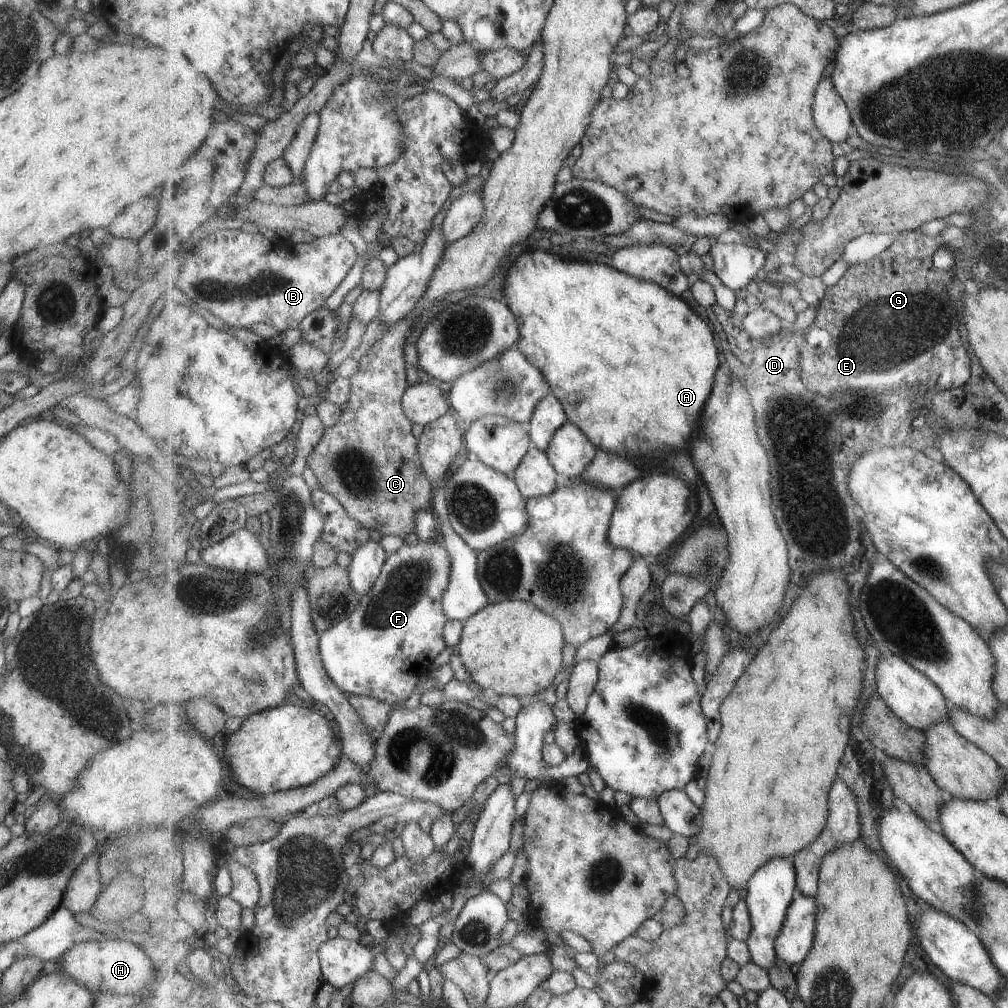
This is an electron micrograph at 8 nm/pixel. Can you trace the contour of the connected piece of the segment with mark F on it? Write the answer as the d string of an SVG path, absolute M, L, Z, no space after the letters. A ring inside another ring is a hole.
M419 539L414 544L404 543L396 551L389 554L387 562L383 565L381 574L376 580L376 583L362 596L359 608L349 616L341 621L339 624L333 626L332 629L324 632L320 640L320 649L322 650L322 657L329 673L329 676L337 683L337 686L342 688L343 692L349 695L365 695L376 698L377 700L389 703L390 705L397 704L397 702L405 702L411 698L411 694L418 688L418 682L423 675L427 675L433 668L435 658L448 648L444 637L444 628L449 622L448 614L444 609L444 594L448 589L450 577L452 576L452 558L450 552L442 540L423 540Z

